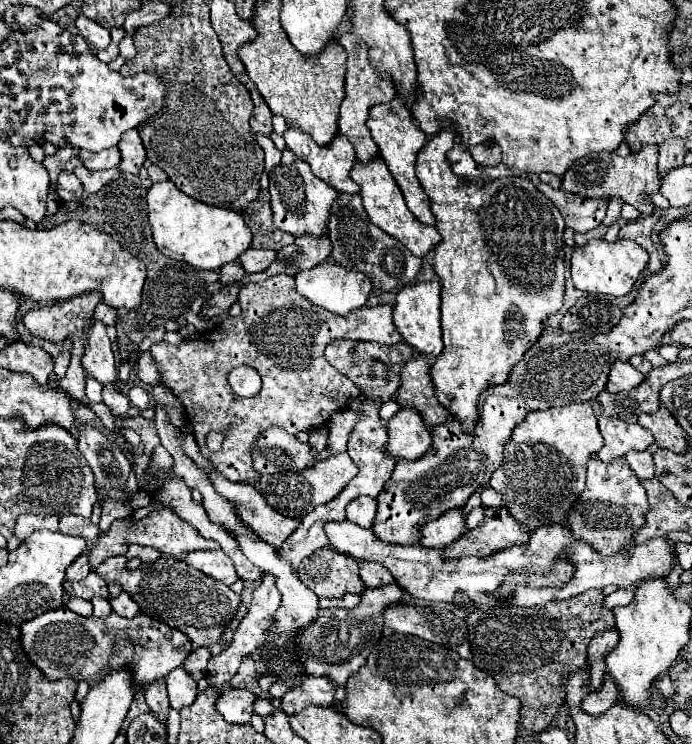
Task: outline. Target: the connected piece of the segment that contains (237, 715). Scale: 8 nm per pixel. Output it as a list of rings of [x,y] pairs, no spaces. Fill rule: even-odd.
[[[227,689],[219,695],[215,707],[229,723],[251,723],[255,699],[257,697],[247,689]]]

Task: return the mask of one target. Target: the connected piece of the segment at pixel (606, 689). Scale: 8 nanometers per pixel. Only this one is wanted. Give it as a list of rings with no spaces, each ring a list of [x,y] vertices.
[[[605,675],[601,689],[589,693],[583,699],[583,711],[589,715],[601,715],[603,711],[607,711],[617,703],[617,697],[619,697],[619,687],[613,683],[613,679],[609,679],[609,675]]]

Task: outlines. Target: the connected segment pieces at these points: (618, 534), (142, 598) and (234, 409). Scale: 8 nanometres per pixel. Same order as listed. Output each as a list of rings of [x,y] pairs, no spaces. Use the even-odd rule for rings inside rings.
[[[617,459],[613,463],[589,461],[587,489],[569,511],[569,523],[565,525],[575,539],[589,543],[593,549],[597,549],[597,553],[605,557],[619,555],[637,545],[633,543],[633,535],[645,525],[647,507],[649,503],[645,489],[623,459]]]
[[[111,557],[95,569],[107,583],[119,583],[125,593],[139,605],[141,613],[157,619],[189,637],[195,647],[211,647],[221,639],[225,625],[235,617],[241,597],[227,585],[189,567],[183,559],[161,557],[139,569],[127,567],[127,557]]]
[[[277,275],[277,277],[271,277],[271,279],[263,281],[263,283],[247,283],[247,285],[241,287],[241,291],[239,291],[239,303],[241,303],[241,315],[237,315],[237,317],[231,317],[231,315],[229,315],[229,317],[225,317],[215,329],[203,333],[199,339],[183,341],[183,343],[179,343],[177,347],[175,347],[175,345],[167,345],[165,341],[155,343],[155,345],[151,347],[151,355],[153,355],[155,363],[157,363],[157,369],[161,371],[161,383],[167,385],[167,387],[181,399],[181,403],[183,403],[183,407],[185,407],[185,413],[187,413],[187,419],[191,421],[191,425],[193,425],[193,429],[195,429],[195,439],[197,439],[199,451],[201,451],[205,457],[209,457],[211,463],[213,463],[213,467],[215,467],[217,471],[221,471],[221,475],[225,475],[229,481],[257,481],[259,475],[257,475],[257,473],[253,471],[253,467],[251,467],[251,451],[253,451],[253,445],[257,445],[257,439],[261,437],[261,431],[265,431],[265,429],[269,429],[269,427],[273,427],[273,425],[285,429],[287,433],[299,433],[299,431],[309,431],[311,427],[321,427],[321,425],[329,423],[329,417],[331,417],[333,411],[345,409],[347,403],[349,403],[353,397],[359,397],[359,389],[355,387],[355,383],[351,383],[345,375],[337,373],[337,371],[327,363],[327,359],[323,357],[323,349],[327,347],[327,343],[329,343],[331,339],[335,339],[335,337],[337,337],[337,339],[343,339],[343,337],[345,337],[345,339],[355,339],[355,341],[375,341],[375,343],[381,343],[381,345],[395,345],[395,343],[401,341],[401,335],[399,335],[399,331],[393,327],[393,305],[361,307],[361,309],[357,309],[357,311],[351,311],[347,317],[331,315],[331,313],[325,311],[323,307],[317,307],[317,305],[309,303],[307,299],[303,299],[301,295],[297,295],[295,285],[293,285],[293,277],[289,277],[289,275]],[[237,365],[249,365],[249,367],[253,367],[253,369],[259,371],[259,375],[261,375],[261,379],[263,379],[263,389],[261,389],[255,397],[249,397],[249,399],[239,397],[239,395],[235,395],[235,391],[233,391],[231,385],[227,383],[227,373],[229,373],[233,367],[237,367]],[[213,431],[215,431],[215,433],[225,433],[223,447],[221,447],[221,451],[217,451],[217,453],[209,451],[209,447],[207,447],[207,435],[213,433]]]

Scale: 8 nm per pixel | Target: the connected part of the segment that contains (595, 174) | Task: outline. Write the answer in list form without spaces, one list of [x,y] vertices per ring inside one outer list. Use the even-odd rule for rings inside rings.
[[[647,145],[639,153],[631,153],[627,157],[619,157],[617,153],[591,153],[579,161],[575,161],[567,173],[563,175],[563,191],[577,193],[581,197],[621,197],[625,203],[633,205],[643,215],[649,215],[655,205],[649,199],[659,191],[659,175],[657,175],[657,145]]]

